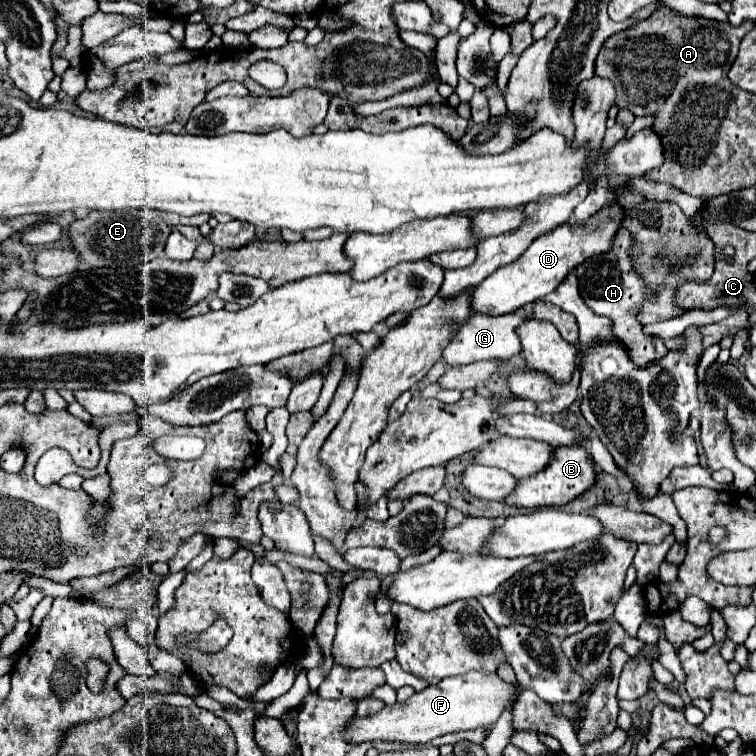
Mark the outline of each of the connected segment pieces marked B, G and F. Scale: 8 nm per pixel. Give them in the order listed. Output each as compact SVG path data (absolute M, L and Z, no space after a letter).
M563 445L563 447L555 447L555 451L551 453L551 461L537 475L519 479L511 495L505 497L505 503L515 507L527 507L527 509L565 505L575 497L579 497L583 491L587 491L593 483L595 483L595 471L593 471L593 459L589 457L589 453L583 447Z
M523 309L511 313L511 315L501 315L501 317L491 317L491 315L471 315L465 325L457 329L453 339L447 343L443 349L443 361L447 365L461 365L461 363L473 363L481 359L511 359L513 355L519 355L519 337L515 337L515 327L527 317Z
M469 671L469 675L449 677L437 685L429 685L425 691L415 693L403 703L385 705L379 713L369 717L353 715L351 721L345 723L343 741L349 745L357 743L375 743L375 741L389 741L389 743L403 743L403 745L419 745L427 743L435 737L463 731L463 729L477 729L493 725L501 711L509 705L515 687L501 681L499 675Z

